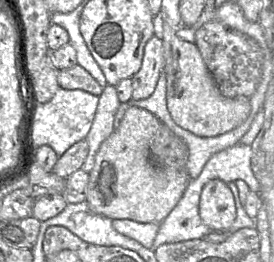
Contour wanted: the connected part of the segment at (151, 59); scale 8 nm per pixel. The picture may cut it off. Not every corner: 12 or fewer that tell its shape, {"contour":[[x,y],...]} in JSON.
{"contour":[[162,39],[146,43],[131,77],[132,99],[154,92],[164,67]]}

